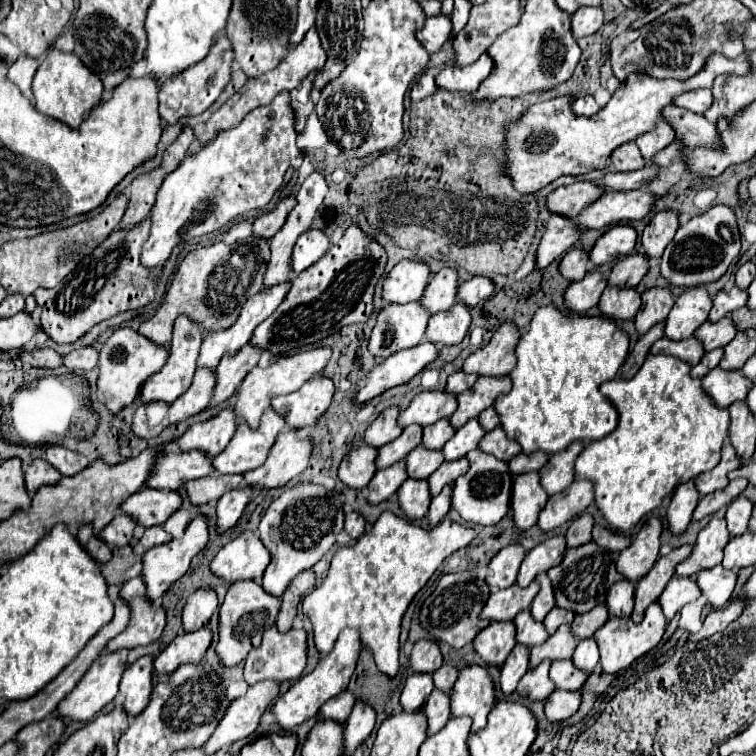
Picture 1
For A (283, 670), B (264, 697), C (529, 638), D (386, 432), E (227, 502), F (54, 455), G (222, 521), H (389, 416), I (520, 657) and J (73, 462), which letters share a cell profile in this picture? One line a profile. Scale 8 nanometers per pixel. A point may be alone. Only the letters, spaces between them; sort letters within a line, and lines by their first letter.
A
B
C
D H
E G
F J
I

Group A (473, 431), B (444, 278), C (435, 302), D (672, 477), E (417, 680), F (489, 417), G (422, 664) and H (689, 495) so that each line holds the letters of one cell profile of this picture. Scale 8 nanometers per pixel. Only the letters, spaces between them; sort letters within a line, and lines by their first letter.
A
B C
D
E
F
G
H

